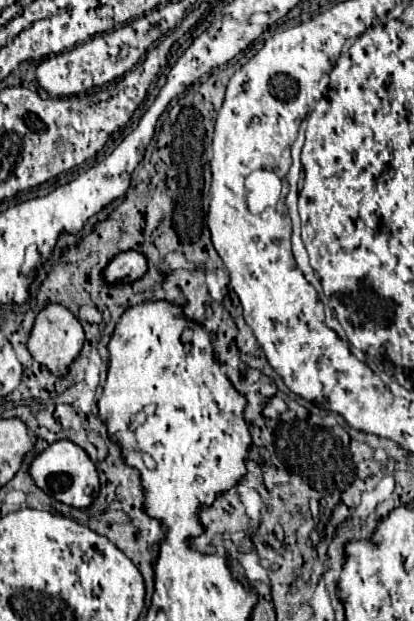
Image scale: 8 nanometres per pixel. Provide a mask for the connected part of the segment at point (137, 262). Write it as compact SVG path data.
M139 251L119 253L103 271L109 283L131 283L147 273L147 259Z

